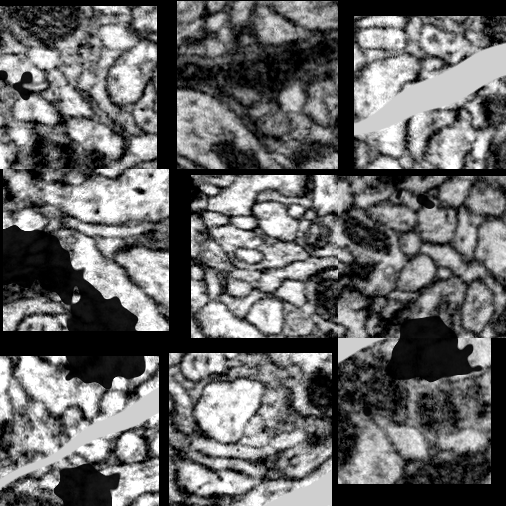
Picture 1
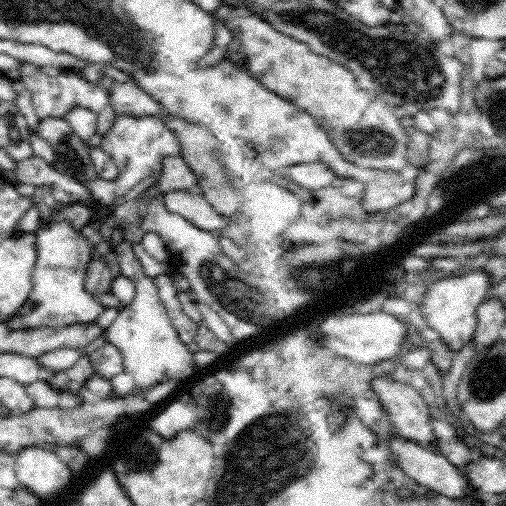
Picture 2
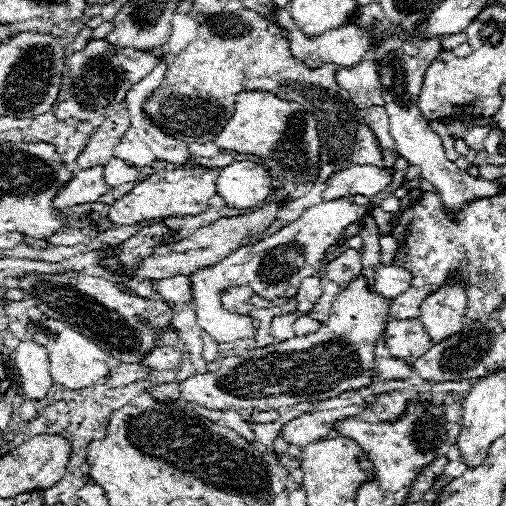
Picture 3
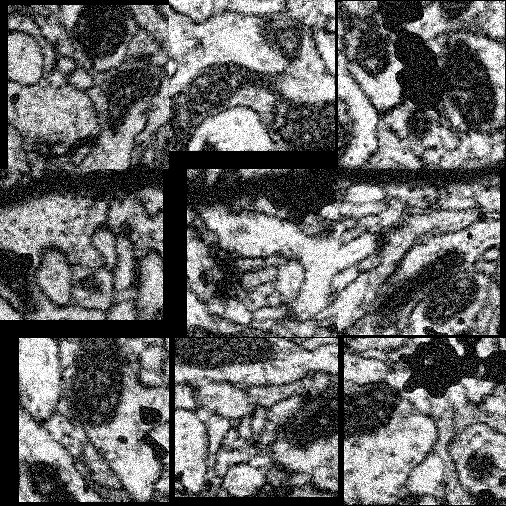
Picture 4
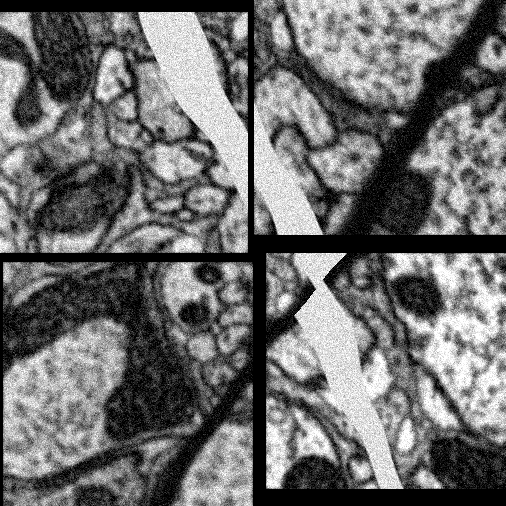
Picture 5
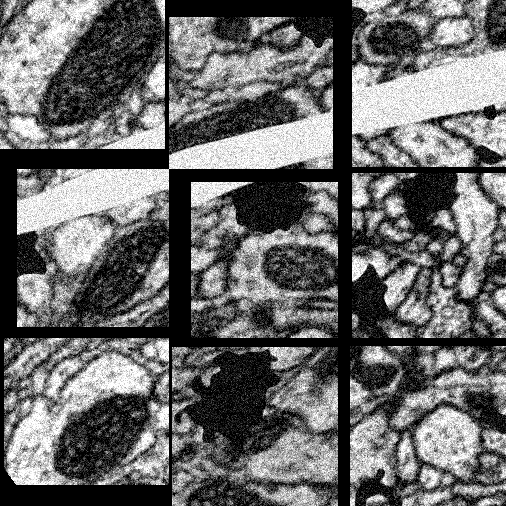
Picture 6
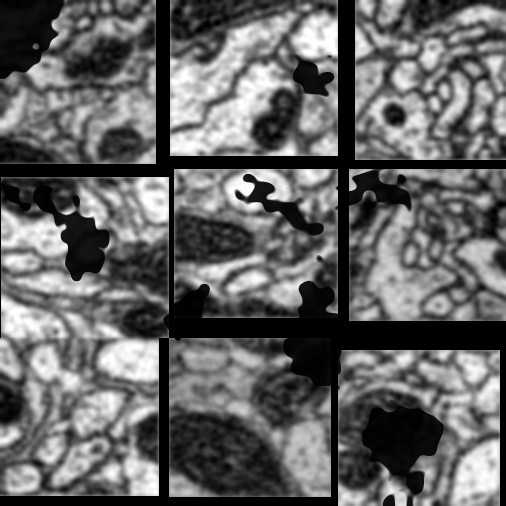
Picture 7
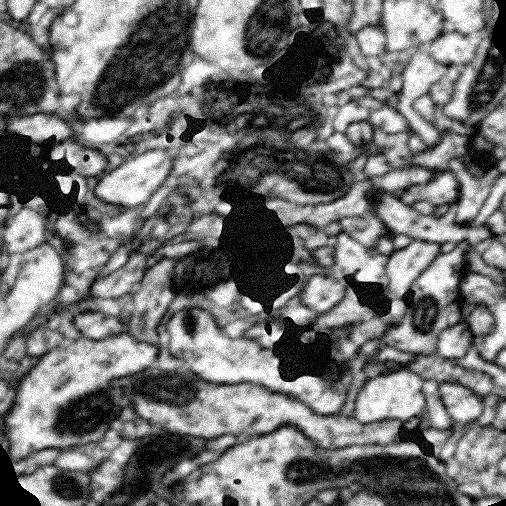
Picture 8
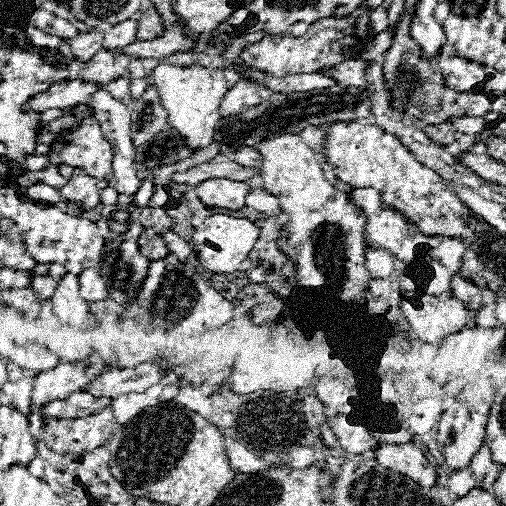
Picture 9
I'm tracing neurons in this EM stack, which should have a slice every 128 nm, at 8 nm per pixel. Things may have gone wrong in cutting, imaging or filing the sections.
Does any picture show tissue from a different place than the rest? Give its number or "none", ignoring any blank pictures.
5

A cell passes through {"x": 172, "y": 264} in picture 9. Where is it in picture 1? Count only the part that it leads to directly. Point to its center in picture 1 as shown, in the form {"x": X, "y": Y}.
{"x": 193, "y": 478}

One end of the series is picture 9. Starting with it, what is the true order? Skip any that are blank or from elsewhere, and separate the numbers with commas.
9, 1, 8, 7, 2, 6, 3, 4

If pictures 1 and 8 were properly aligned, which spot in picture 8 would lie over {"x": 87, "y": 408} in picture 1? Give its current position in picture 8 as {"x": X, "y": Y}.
{"x": 86, "y": 338}

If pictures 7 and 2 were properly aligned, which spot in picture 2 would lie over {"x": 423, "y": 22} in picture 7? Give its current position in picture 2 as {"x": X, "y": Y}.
{"x": 107, "y": 46}

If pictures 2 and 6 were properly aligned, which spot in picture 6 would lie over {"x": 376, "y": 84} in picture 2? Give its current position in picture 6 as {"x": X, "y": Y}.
{"x": 246, "y": 486}

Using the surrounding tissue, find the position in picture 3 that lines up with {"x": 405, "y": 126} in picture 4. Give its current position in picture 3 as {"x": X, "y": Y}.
{"x": 102, "y": 99}

